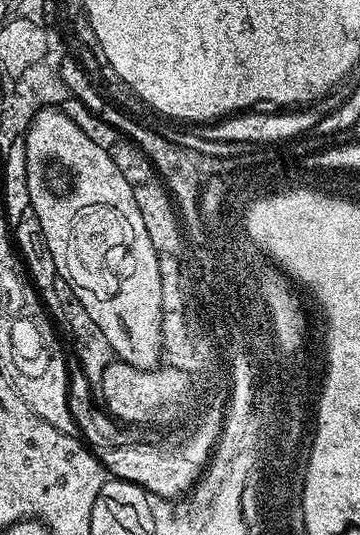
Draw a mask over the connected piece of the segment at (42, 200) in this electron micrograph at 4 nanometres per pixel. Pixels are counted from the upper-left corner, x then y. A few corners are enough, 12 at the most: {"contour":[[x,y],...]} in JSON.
{"contour":[[61,107],[24,137],[59,277],[157,369],[161,259],[134,185]]}

